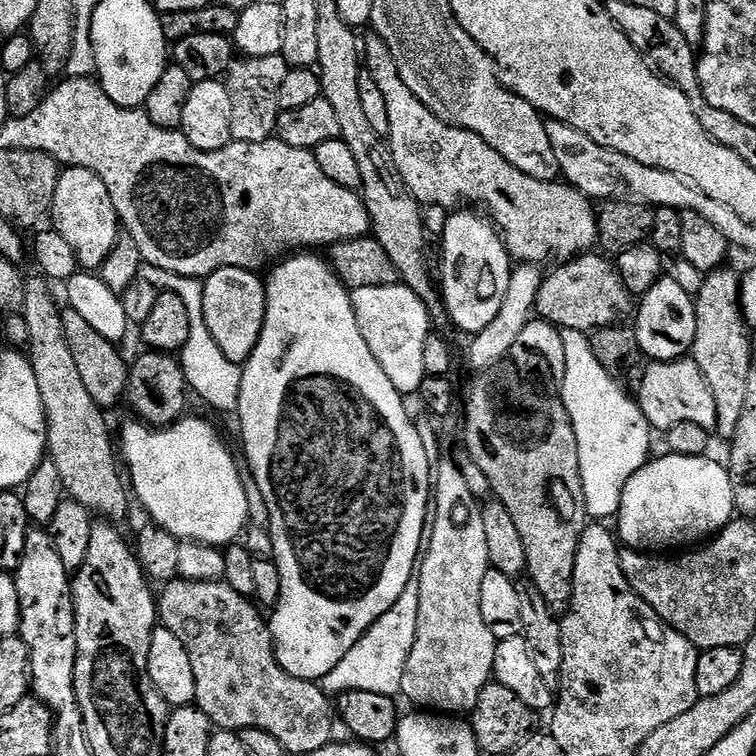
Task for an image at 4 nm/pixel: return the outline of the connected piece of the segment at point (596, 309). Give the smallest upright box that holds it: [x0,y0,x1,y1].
[535,254,634,334]

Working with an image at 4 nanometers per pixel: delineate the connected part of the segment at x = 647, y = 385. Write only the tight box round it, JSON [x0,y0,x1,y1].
[638,360,715,430]

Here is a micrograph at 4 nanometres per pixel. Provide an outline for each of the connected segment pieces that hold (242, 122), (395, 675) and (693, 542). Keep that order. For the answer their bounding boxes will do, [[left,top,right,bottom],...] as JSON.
[[230,55,289,142],[324,582,418,697],[618,454,737,550]]

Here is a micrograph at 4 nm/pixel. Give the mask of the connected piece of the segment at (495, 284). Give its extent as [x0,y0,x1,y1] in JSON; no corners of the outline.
[438,211,514,334]

